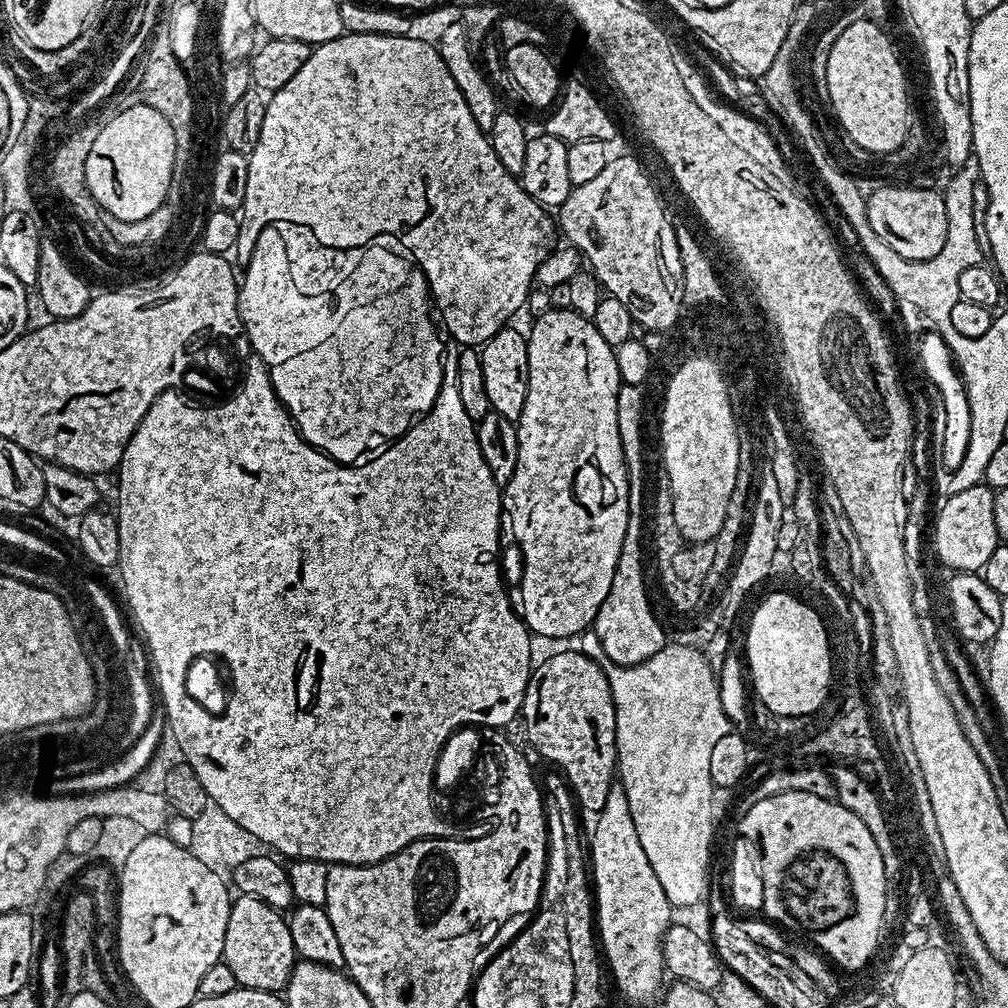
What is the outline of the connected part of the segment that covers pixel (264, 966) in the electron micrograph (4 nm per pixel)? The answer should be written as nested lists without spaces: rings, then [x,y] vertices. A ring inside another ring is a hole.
[[[237,895],[226,922],[226,942],[222,957],[223,964],[230,966],[234,973],[237,985],[263,992],[283,993],[288,987],[288,979],[297,959],[287,919],[258,898]]]

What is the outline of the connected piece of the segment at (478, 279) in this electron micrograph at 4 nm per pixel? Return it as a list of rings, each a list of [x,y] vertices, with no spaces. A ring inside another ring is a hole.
[[[350,32],[313,47],[302,70],[298,70],[298,74],[294,74],[286,86],[267,97],[262,134],[258,134],[258,146],[254,146],[248,156],[246,198],[238,215],[240,229],[234,256],[244,266],[250,262],[258,234],[262,232],[317,232],[322,226],[326,226],[336,238],[364,238],[368,232],[381,232],[383,228],[396,232],[402,243],[408,246],[416,267],[428,281],[431,303],[442,324],[444,319],[443,327],[446,332],[448,327],[449,332],[447,335],[452,335],[460,346],[483,346],[490,338],[494,338],[494,334],[498,334],[498,330],[505,328],[511,321],[508,319],[527,302],[528,295],[534,289],[538,266],[558,244],[558,224],[553,213],[534,202],[534,198],[530,198],[530,194],[526,194],[520,185],[519,179],[511,176],[506,166],[498,162],[498,154],[494,154],[494,146],[490,146],[488,133],[481,130],[478,122],[474,122],[474,114],[470,114],[470,106],[466,106],[466,97],[462,90],[458,90],[437,49],[426,41],[415,41],[408,36]]]

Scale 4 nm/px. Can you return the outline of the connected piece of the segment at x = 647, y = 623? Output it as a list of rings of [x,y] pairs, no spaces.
[[[630,530],[622,542],[622,554],[618,566],[614,566],[614,582],[610,582],[610,594],[596,615],[594,633],[600,639],[600,648],[613,664],[641,664],[666,646],[664,628],[652,613],[648,601],[648,584],[644,581],[644,548],[636,530]]]

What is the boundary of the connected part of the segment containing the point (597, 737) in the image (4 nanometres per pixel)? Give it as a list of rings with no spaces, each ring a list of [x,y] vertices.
[[[556,652],[539,661],[524,691],[523,720],[529,742],[561,768],[577,805],[598,814],[618,776],[616,707],[602,664],[584,652]]]

